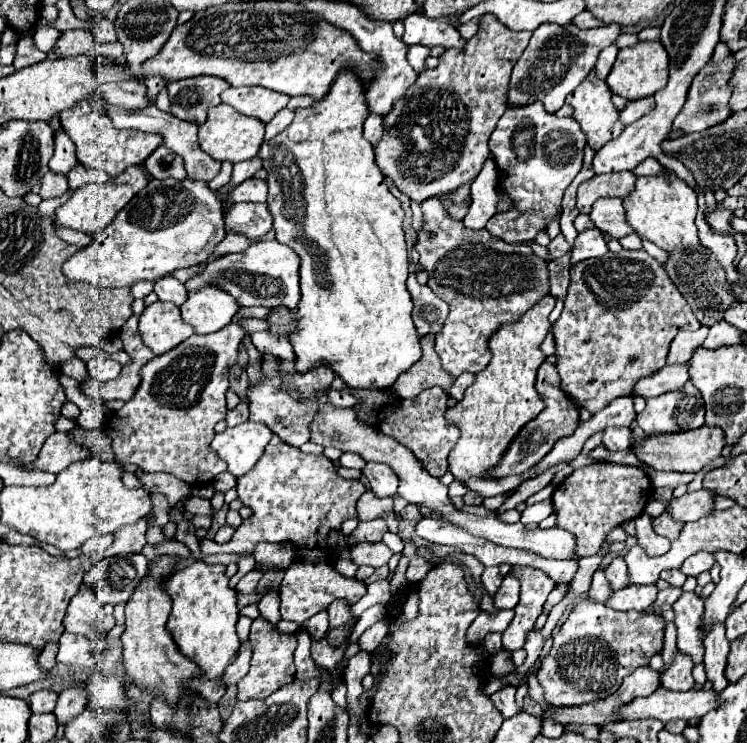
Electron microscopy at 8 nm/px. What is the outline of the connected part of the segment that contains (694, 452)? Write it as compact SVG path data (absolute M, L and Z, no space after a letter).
M702 426L696 430L674 432L674 434L654 434L654 436L646 436L642 442L636 442L632 438L632 450L642 462L652 466L654 470L672 470L672 472L698 472L706 464L720 458L724 446L726 446L724 432L718 426L714 428Z

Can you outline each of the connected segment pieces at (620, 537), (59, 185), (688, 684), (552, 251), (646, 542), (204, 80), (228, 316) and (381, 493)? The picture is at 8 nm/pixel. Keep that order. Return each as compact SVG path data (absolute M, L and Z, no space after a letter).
M621 526L614 528L604 540L598 554L604 556L607 553L608 546L614 542L623 542L626 540L628 534Z
M48 172L42 178L42 188L40 188L40 196L46 198L56 198L62 196L64 192L68 192L68 180L64 174L56 174L56 172Z
M676 650L672 664L662 674L662 686L668 690L680 690L680 692L690 690L694 686L692 668L694 668L692 658L688 658L688 654L680 654L680 650Z
M558 234L554 240L550 240L550 244L546 248L548 248L548 262L564 256L570 250L570 246L566 244L566 240L564 240L562 234Z
M646 512L636 516L634 520L636 520L638 546L642 550L646 550L648 556L662 556L662 554L666 554L670 550L670 540L666 540L664 536L658 536L652 530L652 522L650 522L650 516Z
M198 76L168 84L172 114L180 120L204 124L204 118L212 106L218 106L220 94L230 84L218 76Z
M206 286L198 292L190 292L188 300L180 306L184 322L194 328L194 334L212 334L232 322L240 306L224 290Z
M368 462L362 474L368 478L372 492L378 498L392 498L398 494L398 478L392 468L376 462Z

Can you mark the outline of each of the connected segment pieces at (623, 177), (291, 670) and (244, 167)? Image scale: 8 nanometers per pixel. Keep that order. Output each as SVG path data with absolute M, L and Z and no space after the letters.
M618 172L618 174L598 174L578 186L576 208L584 214L590 214L592 204L602 196L618 196L626 198L634 186L638 176L634 172Z
M258 616L252 622L250 630L250 642L252 642L252 660L250 660L250 672L238 682L238 700L250 700L250 698L266 698L272 692L276 692L280 686L294 680L296 666L294 666L294 650L296 650L296 636L294 634L282 634L278 632L266 618Z
M252 158L252 160L244 160L234 164L234 172L232 172L232 180L226 184L226 188L230 188L232 184L240 184L244 182L244 178L254 176L258 170L262 170L262 158Z

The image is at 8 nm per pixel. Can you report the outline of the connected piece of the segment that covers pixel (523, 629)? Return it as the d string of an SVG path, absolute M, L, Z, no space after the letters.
M512 566L510 576L520 582L520 602L514 608L514 620L502 634L502 644L506 650L518 650L524 646L524 638L534 628L548 594L556 588L556 582L552 582L548 574L528 566Z

